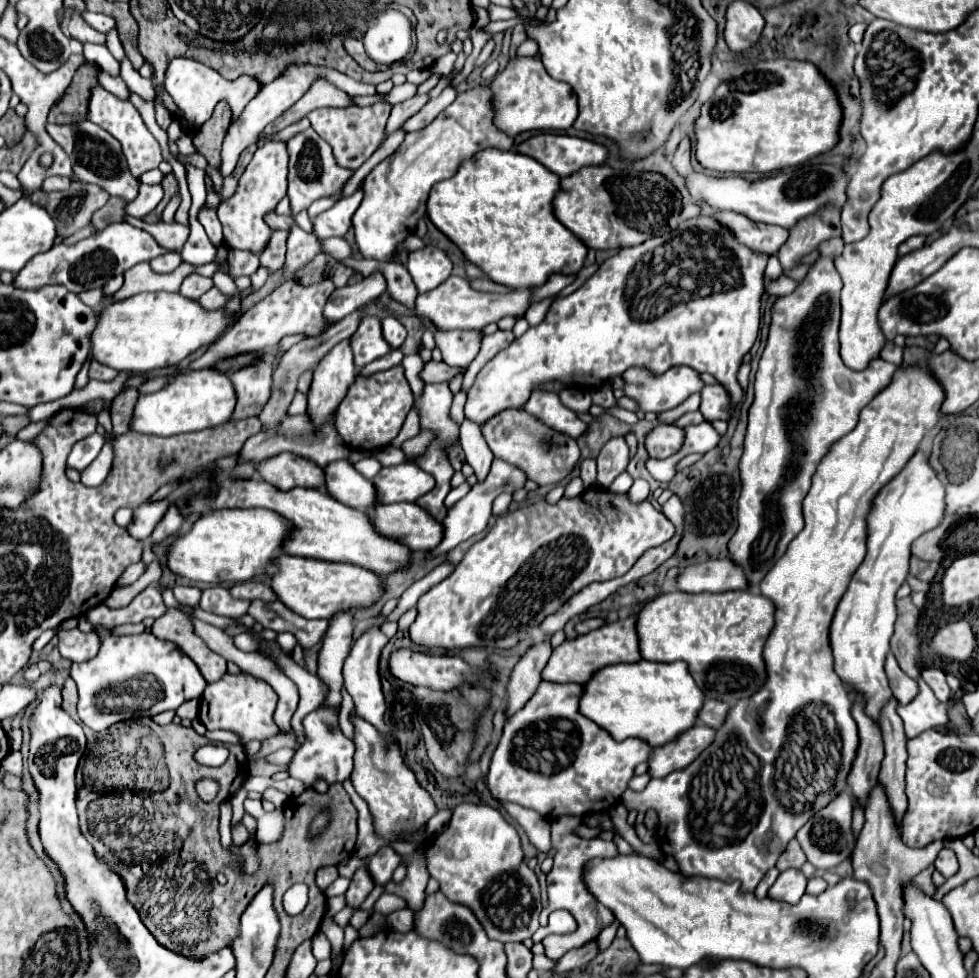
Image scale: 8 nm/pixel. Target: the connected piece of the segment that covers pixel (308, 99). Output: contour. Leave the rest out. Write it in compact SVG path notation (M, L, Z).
M320 77L310 85L310 89L304 93L304 97L294 103L294 107L290 107L284 115L280 115L264 131L276 131L278 133L286 125L306 117L310 111L314 111L318 107L348 107L348 105L354 105L352 97L348 93L344 93L342 89L338 89L334 83L330 83L328 79Z

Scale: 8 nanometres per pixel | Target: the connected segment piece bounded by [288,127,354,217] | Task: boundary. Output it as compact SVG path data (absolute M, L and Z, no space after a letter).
M310 127L296 137L288 141L288 153L290 153L290 173L288 173L288 197L290 197L290 209L292 217L296 217L300 211L308 209L314 201L322 197L338 195L344 183L352 177L352 169L344 169L336 163L332 147Z

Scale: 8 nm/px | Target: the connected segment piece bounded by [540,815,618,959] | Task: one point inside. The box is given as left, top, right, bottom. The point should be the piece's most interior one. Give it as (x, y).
(566, 890)

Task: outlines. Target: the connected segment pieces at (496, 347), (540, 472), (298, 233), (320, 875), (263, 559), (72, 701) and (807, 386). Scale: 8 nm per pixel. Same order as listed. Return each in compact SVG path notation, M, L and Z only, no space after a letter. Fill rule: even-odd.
M496 331L496 333L492 333L492 335L484 335L484 339L482 339L482 349L480 349L480 353L478 353L478 357L472 361L472 365L468 367L468 371L466 371L466 375L464 375L464 391L466 389L470 389L472 387L472 383L474 383L474 379L476 379L476 375L478 375L478 371L498 353L498 351L502 351L502 349L506 349L510 343L514 341L514 335L512 335L512 331Z
M510 407L496 413L488 421L484 421L482 435L496 459L520 467L538 485L550 485L562 481L580 459L580 449L572 437L562 435L552 427L544 425L538 417L534 417L526 409Z
M298 225L290 227L288 241L286 241L286 267L284 275L294 277L298 269L308 265L322 249L320 249L320 239L314 233L302 231Z
M322 867L316 873L316 885L330 885L336 877L338 877L338 869L336 867Z
M220 509L194 521L188 533L178 535L166 551L166 567L190 581L240 583L272 565L292 525L268 509Z
M68 677L68 679L66 679L66 683L64 683L64 689L62 689L62 699L64 699L64 703L62 703L64 711L68 711L74 719L78 719L78 715L76 715L78 693L76 693L76 683L74 683L70 677Z
M840 237L826 239L818 245L820 257L812 263L806 277L798 283L798 287L790 295L782 295L772 305L772 323L768 331L768 341L764 353L760 357L760 367L756 371L756 395L748 413L748 431L744 439L744 453L740 457L740 479L742 493L738 497L738 531L730 539L730 557L742 567L748 587L756 589L758 583L766 577L766 573L776 565L776 561L786 553L790 541L802 531L802 499L810 489L810 479L828 451L830 443L838 441L846 433L850 433L858 423L858 413L862 407L882 391L894 371L896 365L886 363L884 359L874 359L868 369L854 371L844 365L840 357L840 341L838 341L838 325L840 325L840 289L842 281L834 267L834 257L838 257L844 249L844 241ZM802 405L804 413L800 417L806 421L798 427L798 407Z

